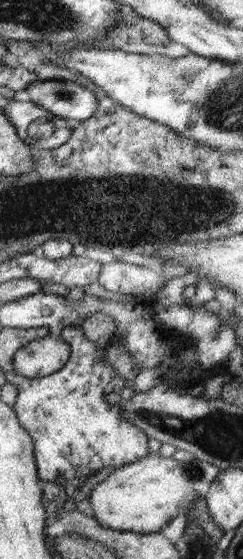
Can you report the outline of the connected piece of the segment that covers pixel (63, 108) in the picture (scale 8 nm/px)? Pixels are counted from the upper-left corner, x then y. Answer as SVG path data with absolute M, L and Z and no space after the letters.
M43 81L27 86L31 102L45 108L51 115L67 120L87 120L98 110L97 95L91 90L71 81Z

